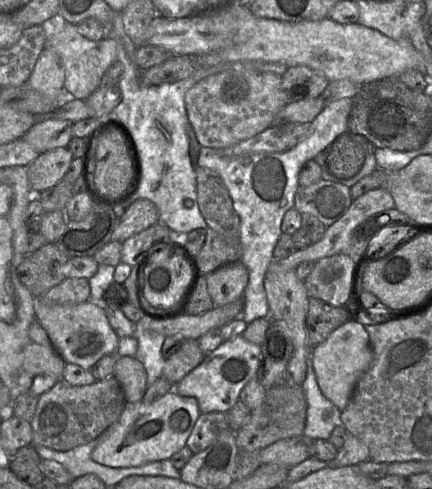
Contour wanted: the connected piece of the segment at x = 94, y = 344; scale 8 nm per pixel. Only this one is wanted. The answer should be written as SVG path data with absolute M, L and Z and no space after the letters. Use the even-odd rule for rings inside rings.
M35 299L35 318L66 363L90 370L101 358L117 352L120 338L112 329L103 304L86 301L76 305L60 305L47 304Z

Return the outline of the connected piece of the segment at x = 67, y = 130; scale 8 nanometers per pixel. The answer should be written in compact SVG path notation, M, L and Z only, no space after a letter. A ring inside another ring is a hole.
M45 119L37 121L22 137L40 153L67 147L73 137L73 122L68 120Z

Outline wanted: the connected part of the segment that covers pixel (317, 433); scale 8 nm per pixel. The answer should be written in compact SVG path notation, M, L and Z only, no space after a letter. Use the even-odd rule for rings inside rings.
M311 352L310 357L307 358L307 375L305 381L301 385L301 389L303 390L307 402L304 435L311 439L328 440L334 428L343 425L341 421L341 411L321 392L312 365Z

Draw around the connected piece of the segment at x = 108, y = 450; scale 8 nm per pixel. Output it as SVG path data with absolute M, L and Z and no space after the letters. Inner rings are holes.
M169 392L154 402L142 400L137 403L128 403L119 419L98 437L98 444L92 451L91 458L99 464L116 468L135 467L170 459L172 455L186 446L187 439L200 415L201 412L195 398L181 396L175 392Z

